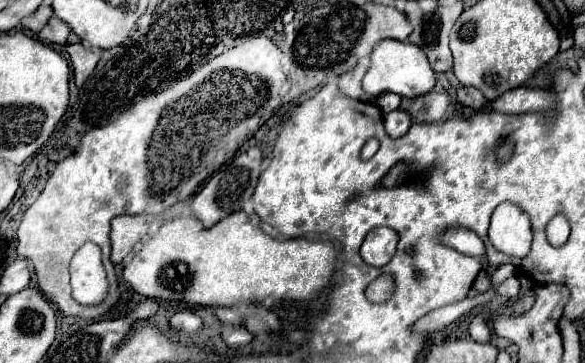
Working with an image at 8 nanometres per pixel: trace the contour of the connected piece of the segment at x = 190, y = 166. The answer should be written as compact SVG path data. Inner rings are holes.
M246 35L244 39L240 39L240 43L232 47L232 51L226 51L214 57L212 61L200 59L192 63L198 69L194 69L192 73L184 77L176 77L176 81L170 81L170 85L154 85L152 89L142 91L142 97L134 93L132 97L134 105L130 109L122 111L114 121L90 129L80 139L78 149L56 165L54 173L46 181L44 191L24 213L22 223L18 227L18 255L30 257L30 261L34 263L34 269L38 275L38 289L48 299L52 299L66 315L92 319L108 311L118 301L118 281L114 275L114 265L108 259L110 257L110 237L108 237L110 219L118 215L158 213L166 209L168 205L174 205L176 201L182 201L194 195L200 189L200 185L212 173L216 173L226 161L230 161L234 153L242 147L242 143L248 141L280 109L282 105L280 87L284 87L286 83L286 75L280 69L280 59L282 59L282 53L278 47L272 47L272 45L248 47L248 35ZM88 241L96 243L102 249L102 261L104 261L104 269L108 273L108 283L110 283L106 299L98 303L96 307L84 307L74 301L72 291L70 291L70 275L68 275L70 259L74 257L76 249Z

